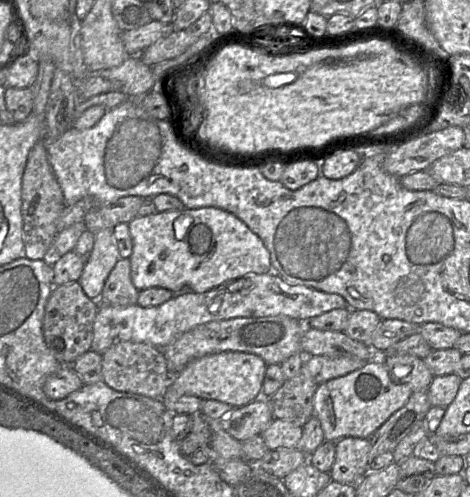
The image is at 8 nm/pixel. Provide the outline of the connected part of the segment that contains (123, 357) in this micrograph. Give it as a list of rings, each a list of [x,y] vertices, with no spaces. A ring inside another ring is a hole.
[[[133,341],[115,342],[102,353],[102,373],[103,382],[113,389],[154,399],[162,399],[172,378],[161,348]]]

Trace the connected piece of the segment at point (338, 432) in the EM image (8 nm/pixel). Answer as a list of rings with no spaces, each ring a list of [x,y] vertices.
[[[376,356],[363,367],[344,376],[318,385],[313,399],[313,414],[321,423],[324,439],[337,442],[344,437],[367,438],[397,410],[412,394],[406,384],[396,384],[389,377],[381,356]]]

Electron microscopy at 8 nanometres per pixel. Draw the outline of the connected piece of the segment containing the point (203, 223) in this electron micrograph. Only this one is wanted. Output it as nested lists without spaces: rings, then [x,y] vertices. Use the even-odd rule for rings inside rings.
[[[215,207],[170,210],[147,216],[136,216],[128,223],[133,250],[129,257],[130,276],[138,291],[148,288],[164,288],[174,294],[184,291],[204,293],[227,281],[247,274],[267,274],[271,259],[263,241],[234,214]]]

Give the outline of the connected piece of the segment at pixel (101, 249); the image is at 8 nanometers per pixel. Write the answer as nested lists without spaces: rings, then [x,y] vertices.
[[[105,228],[96,232],[93,249],[86,258],[78,280],[90,299],[100,299],[105,281],[120,258],[113,229]]]

